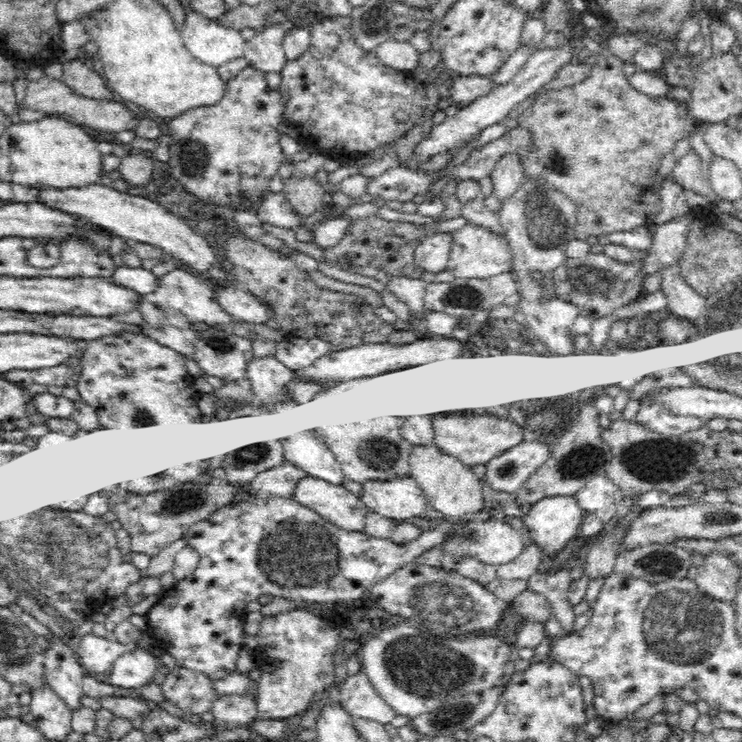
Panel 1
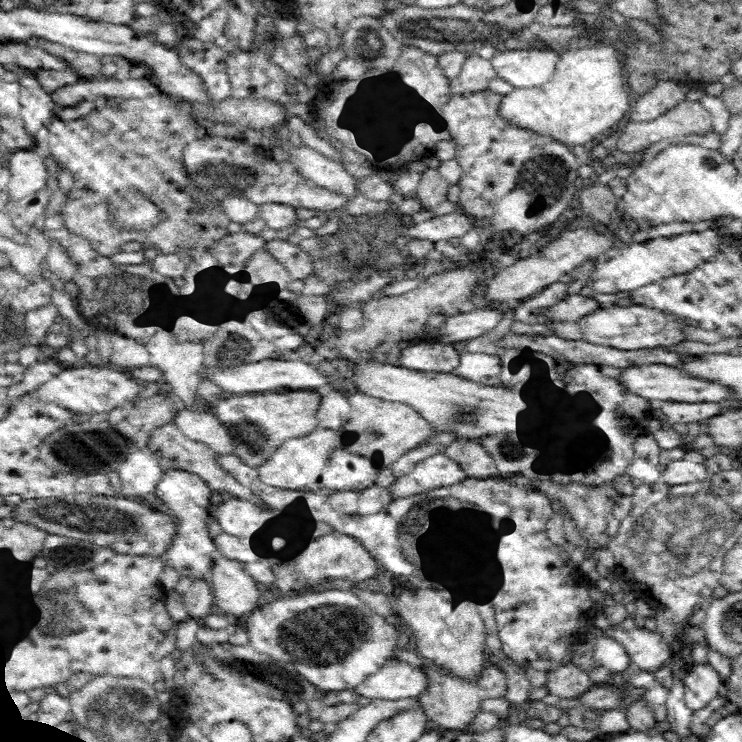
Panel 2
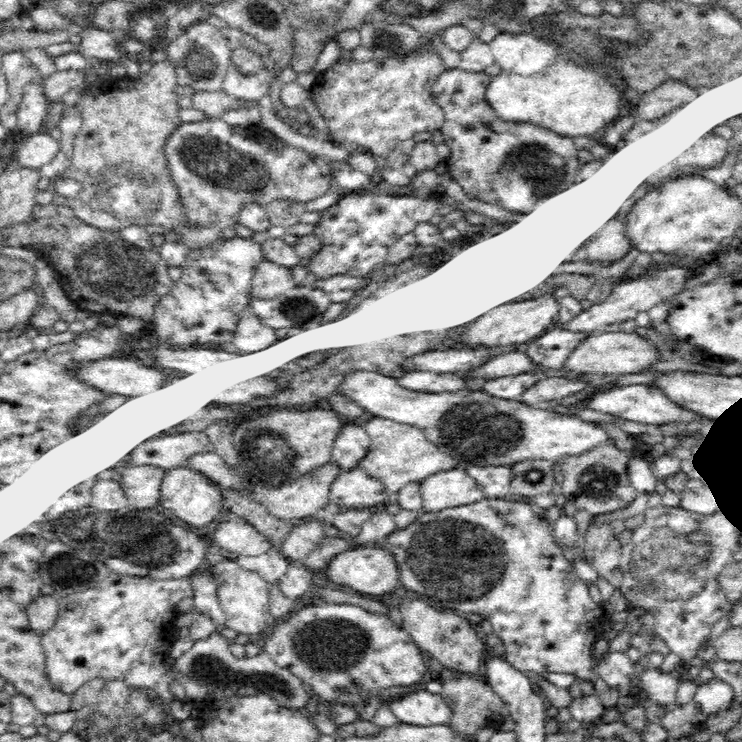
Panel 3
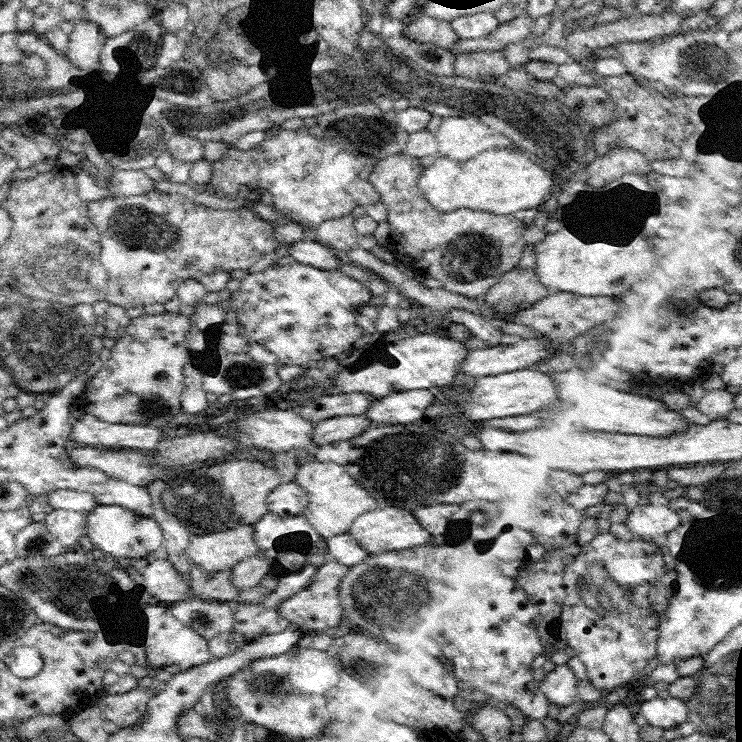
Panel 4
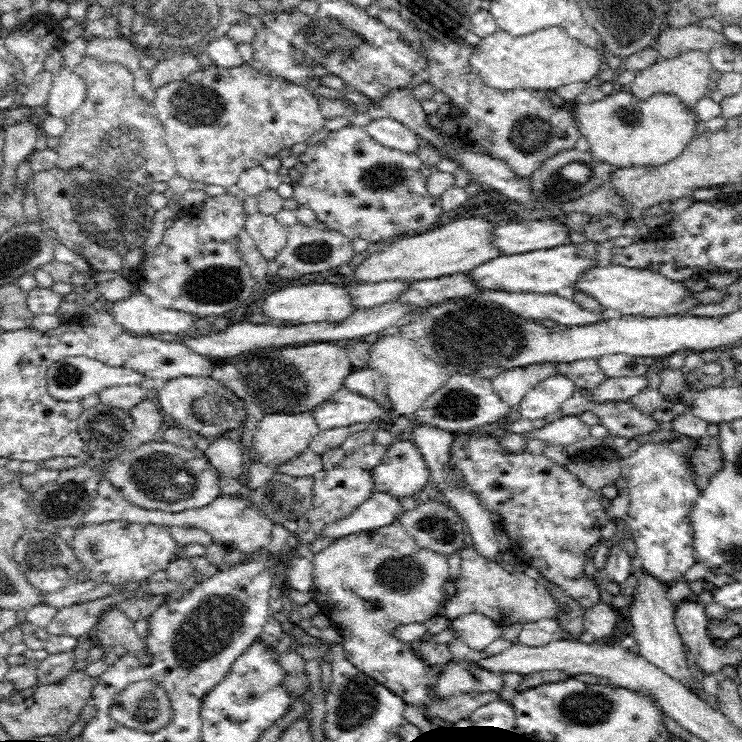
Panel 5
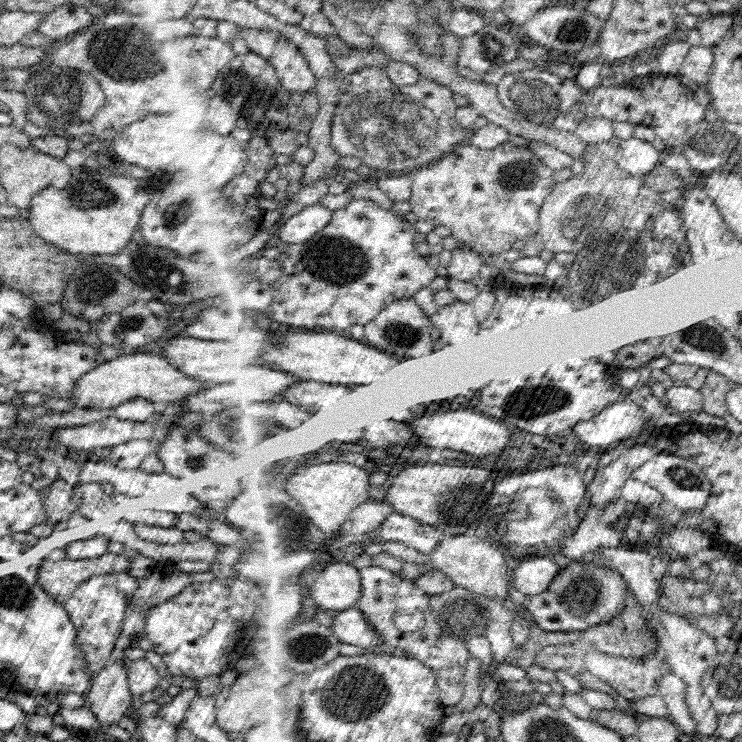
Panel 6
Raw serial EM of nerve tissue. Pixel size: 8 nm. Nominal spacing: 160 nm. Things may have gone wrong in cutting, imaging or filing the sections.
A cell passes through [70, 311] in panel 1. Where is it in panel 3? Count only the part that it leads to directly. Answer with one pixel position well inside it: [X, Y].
[601, 353]

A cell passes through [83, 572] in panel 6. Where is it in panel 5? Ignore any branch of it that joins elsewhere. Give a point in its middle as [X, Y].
[707, 462]

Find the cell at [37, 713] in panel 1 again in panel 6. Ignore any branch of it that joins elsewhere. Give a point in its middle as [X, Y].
[2, 715]

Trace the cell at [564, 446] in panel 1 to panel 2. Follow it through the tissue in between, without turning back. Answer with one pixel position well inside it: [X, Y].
[174, 451]

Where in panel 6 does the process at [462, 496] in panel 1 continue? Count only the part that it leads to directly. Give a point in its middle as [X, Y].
[468, 562]

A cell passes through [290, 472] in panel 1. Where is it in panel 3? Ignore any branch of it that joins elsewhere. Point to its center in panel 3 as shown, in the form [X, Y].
[495, 481]

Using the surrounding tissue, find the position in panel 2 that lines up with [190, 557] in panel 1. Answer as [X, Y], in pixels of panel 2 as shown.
[554, 541]

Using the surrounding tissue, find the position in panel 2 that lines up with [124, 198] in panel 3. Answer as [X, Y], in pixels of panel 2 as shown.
[125, 214]

